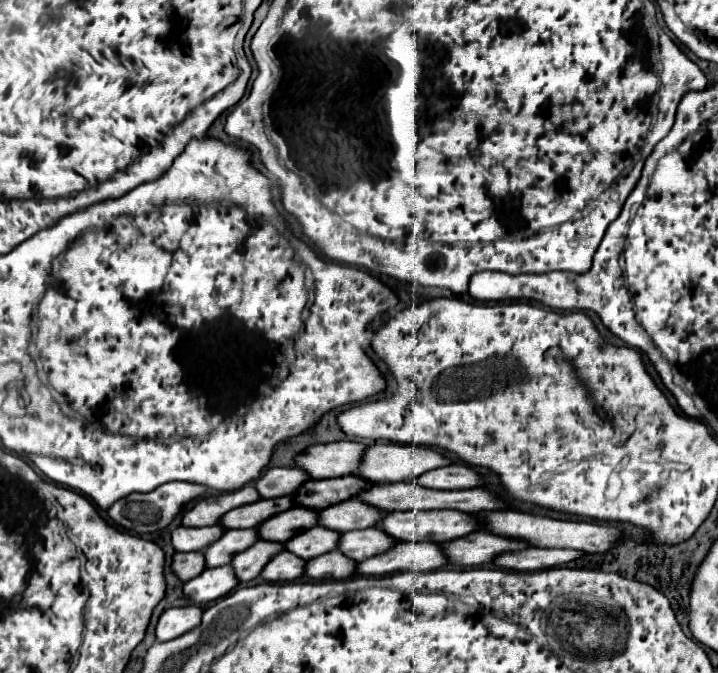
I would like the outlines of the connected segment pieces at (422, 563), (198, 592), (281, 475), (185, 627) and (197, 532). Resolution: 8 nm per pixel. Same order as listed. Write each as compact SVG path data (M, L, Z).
M404 542L394 544L390 550L366 558L356 564L356 574L386 576L402 570L428 572L446 566L446 558L434 542Z
M230 566L220 568L206 568L196 578L184 584L184 596L194 604L208 604L222 596L226 596L238 584L236 576L232 576Z
M270 468L254 482L254 488L260 498L280 498L296 492L296 484L304 484L306 478L298 468Z
M198 606L166 610L156 624L156 640L166 642L166 640L182 636L184 632L188 632L196 624L200 624L200 616L202 616L202 608L198 608Z
M218 524L206 526L206 528L178 526L172 532L172 546L176 552L202 552L208 544L212 544L222 534L224 534L224 530Z

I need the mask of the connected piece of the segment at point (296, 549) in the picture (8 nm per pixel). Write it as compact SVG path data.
M314 526L306 532L300 532L298 536L284 542L284 548L292 554L296 554L302 560L316 558L320 554L326 554L336 548L336 540L340 538L338 532L328 532L328 528Z

